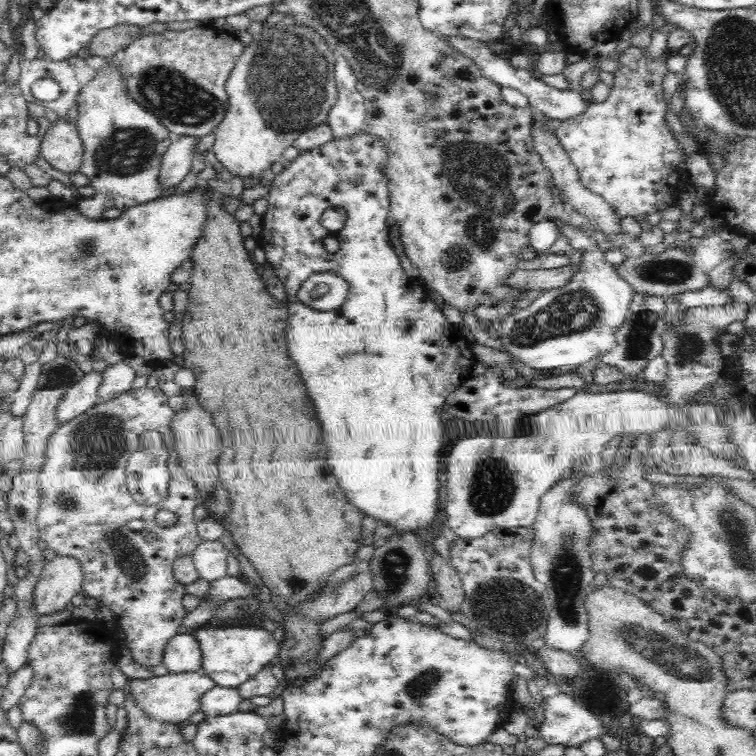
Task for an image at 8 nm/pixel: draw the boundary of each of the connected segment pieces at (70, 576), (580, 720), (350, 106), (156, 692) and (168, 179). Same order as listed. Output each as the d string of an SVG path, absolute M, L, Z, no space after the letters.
M56 555L42 570L34 592L33 605L38 616L66 609L82 592L84 569L76 557Z
M559 694L546 705L544 720L539 724L540 737L548 745L574 748L604 732L598 718L576 703L572 695Z
M338 56L335 65L338 103L332 108L327 123L332 127L333 138L348 138L364 128L367 109L348 59Z
M203 670L185 673L168 673L163 676L136 679L127 678L132 698L150 719L162 723L181 723L200 710L200 698L217 684Z
M178 135L178 138L166 149L162 157L160 184L164 188L179 184L190 172L192 157L202 137L196 135Z

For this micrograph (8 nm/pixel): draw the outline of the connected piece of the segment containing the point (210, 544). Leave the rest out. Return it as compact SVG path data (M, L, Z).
M202 541L202 544L199 544L194 554L191 555L199 578L212 583L226 576L228 553L220 541Z

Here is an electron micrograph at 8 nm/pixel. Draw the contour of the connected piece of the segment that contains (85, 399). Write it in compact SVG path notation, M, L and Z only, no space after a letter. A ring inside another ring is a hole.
M96 370L85 373L85 375L76 383L62 398L62 402L58 404L56 415L60 419L60 423L70 420L78 414L82 414L88 410L90 406L98 400L98 390L102 386L102 373Z

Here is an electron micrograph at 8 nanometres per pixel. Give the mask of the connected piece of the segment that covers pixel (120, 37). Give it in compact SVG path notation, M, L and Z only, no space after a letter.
M120 23L112 28L101 31L94 36L90 43L90 56L111 57L119 49L126 49L134 40L137 40L142 33L142 27L132 26L128 23Z

